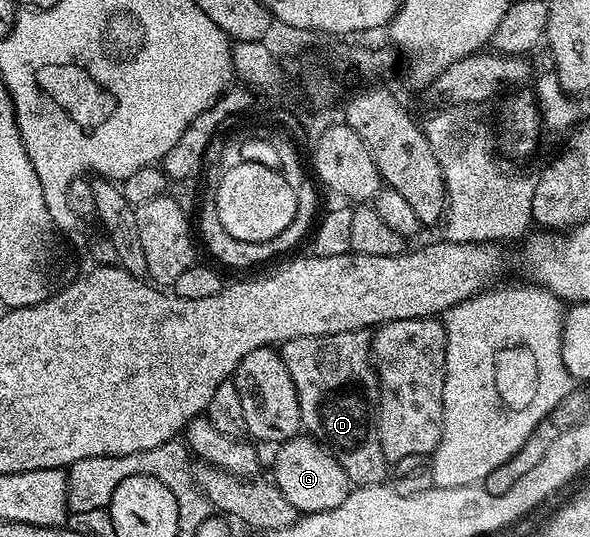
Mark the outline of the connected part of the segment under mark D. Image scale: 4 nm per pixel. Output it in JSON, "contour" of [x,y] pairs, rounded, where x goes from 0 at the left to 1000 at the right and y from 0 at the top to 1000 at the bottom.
{"contour":[[[608,613],[598,620],[575,620],[573,624],[553,624],[551,628],[500,628],[498,631],[480,637],[480,641],[473,644],[471,655],[476,669],[485,676],[485,691],[492,691],[492,706],[498,706],[498,721],[505,736],[505,758],[510,765],[519,764],[519,775],[512,784],[514,797],[569,849],[573,862],[580,870],[580,877],[586,877],[592,898],[595,898],[598,905],[653,901],[661,888],[661,860],[658,860],[654,847],[647,840],[644,797],[637,791],[641,775],[641,711],[637,708],[634,674],[629,667],[631,628],[627,626],[625,615]]]}

